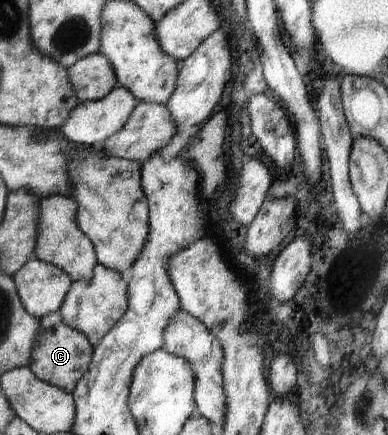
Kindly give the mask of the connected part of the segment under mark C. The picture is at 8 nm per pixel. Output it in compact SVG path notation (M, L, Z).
M60 313L48 314L40 319L40 323L39 337L35 340L36 348L32 350L29 369L44 382L74 393L76 385L91 366L94 347L87 335L65 323Z

